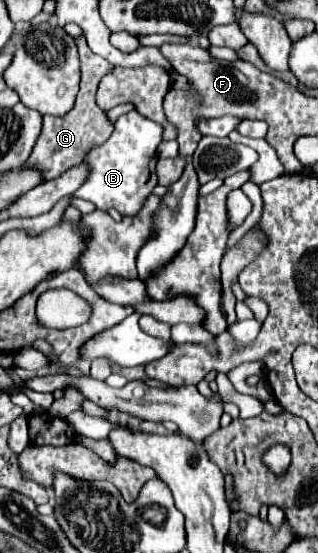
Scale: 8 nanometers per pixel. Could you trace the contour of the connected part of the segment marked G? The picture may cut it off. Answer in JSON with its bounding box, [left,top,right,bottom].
[29,36,113,180]

